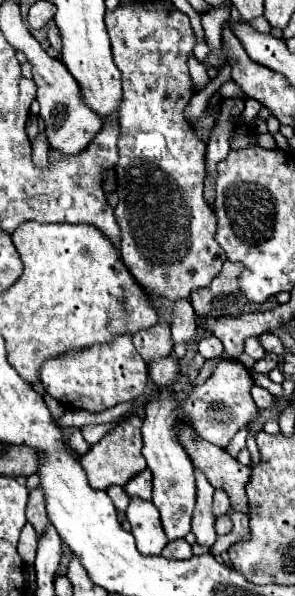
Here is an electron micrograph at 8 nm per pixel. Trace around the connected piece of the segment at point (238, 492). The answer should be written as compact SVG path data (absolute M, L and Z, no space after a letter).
M178 423L178 437L194 467L208 477L212 487L226 489L232 507L248 513L250 507L244 487L250 479L250 467L240 465L232 455L226 453L226 449L216 447L200 437L192 437L192 429L188 429L184 423Z

